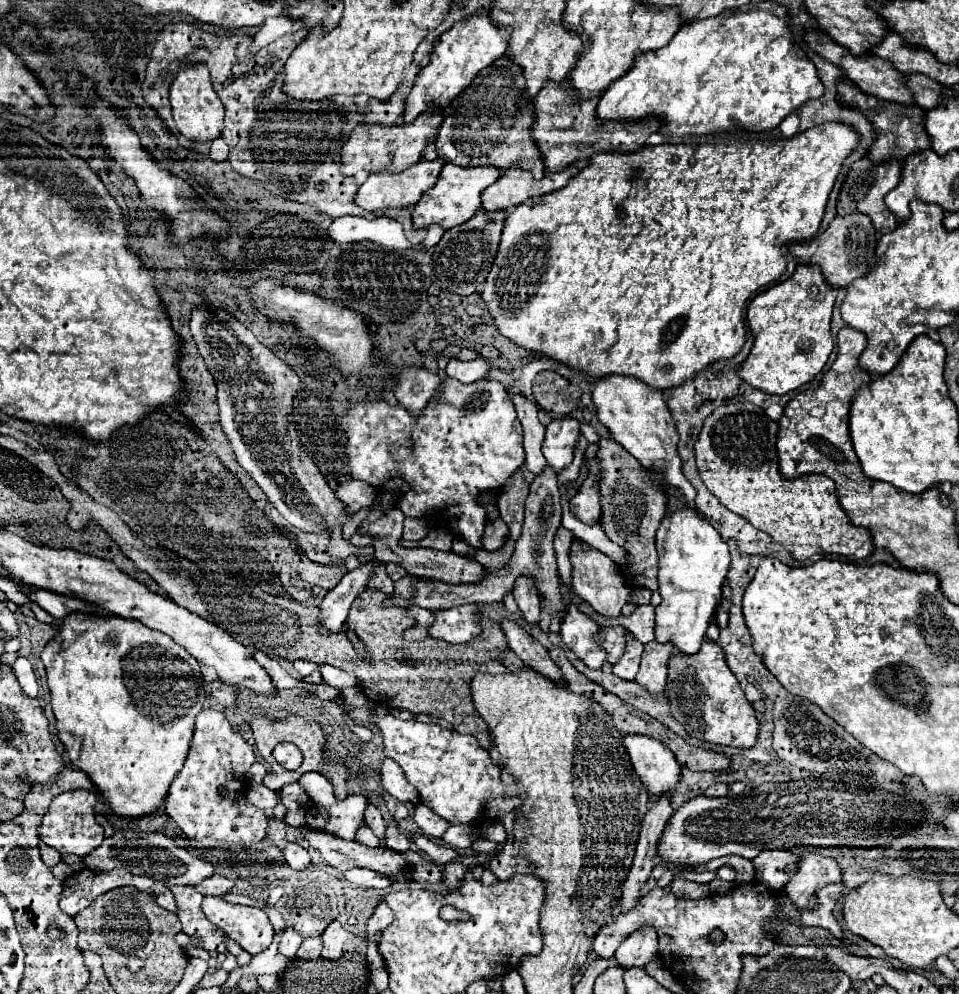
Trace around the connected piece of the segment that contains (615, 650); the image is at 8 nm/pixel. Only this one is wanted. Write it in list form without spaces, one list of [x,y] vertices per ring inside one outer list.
[[[607,626],[603,628],[603,632],[599,632],[595,636],[595,640],[599,642],[599,646],[607,652],[607,662],[615,664],[625,650],[625,628],[623,626]]]

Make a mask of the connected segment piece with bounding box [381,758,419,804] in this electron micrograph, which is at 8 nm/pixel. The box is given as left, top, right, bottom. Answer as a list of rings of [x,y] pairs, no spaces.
[[[385,758],[381,766],[381,786],[399,802],[411,802],[411,804],[419,802],[419,794],[415,794],[415,788],[403,778],[399,766],[389,758]]]

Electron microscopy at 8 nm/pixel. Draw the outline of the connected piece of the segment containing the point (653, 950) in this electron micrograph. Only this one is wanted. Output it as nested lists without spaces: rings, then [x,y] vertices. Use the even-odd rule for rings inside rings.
[[[643,928],[639,932],[633,932],[615,952],[615,960],[623,968],[633,966],[645,966],[651,960],[657,960],[657,936],[655,930]]]

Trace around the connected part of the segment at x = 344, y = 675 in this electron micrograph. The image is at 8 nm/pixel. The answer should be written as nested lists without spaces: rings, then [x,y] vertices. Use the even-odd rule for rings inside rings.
[[[321,666],[321,674],[323,674],[325,684],[329,684],[333,688],[349,688],[349,686],[357,684],[357,676],[355,674],[339,670],[339,668],[333,668],[333,666]]]

